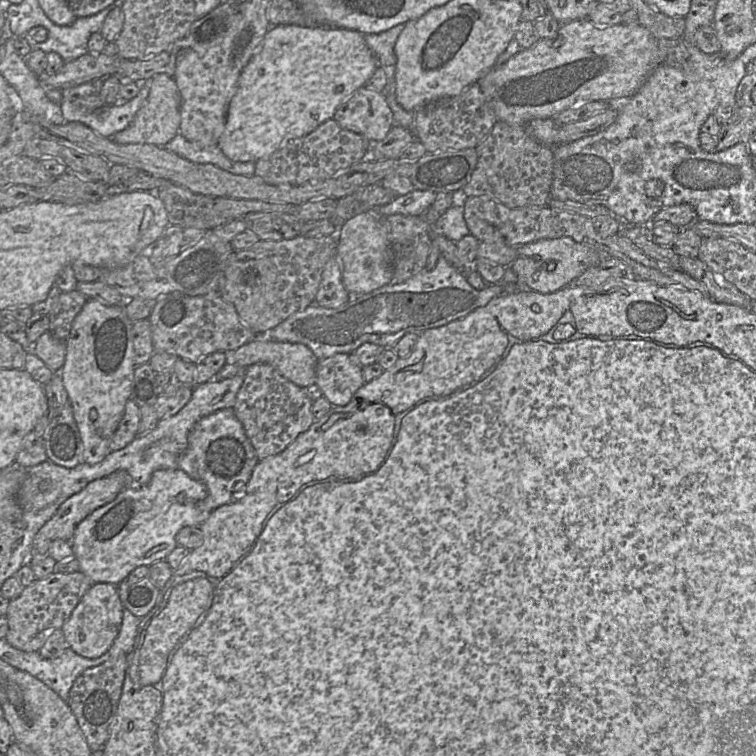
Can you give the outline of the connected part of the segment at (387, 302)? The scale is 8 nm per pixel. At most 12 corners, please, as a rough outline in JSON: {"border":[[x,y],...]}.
{"border":[[440,254],[403,283],[313,303],[267,337],[318,360],[391,348],[487,305]]}

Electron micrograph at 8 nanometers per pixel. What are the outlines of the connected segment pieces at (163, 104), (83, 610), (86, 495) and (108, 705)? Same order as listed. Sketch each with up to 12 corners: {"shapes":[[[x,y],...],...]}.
{"shapes":[[[156,74],[134,120],[111,139],[164,147],[180,128],[172,76]],[[93,583],[61,628],[69,648],[101,657],[119,634],[115,585]],[[116,471],[69,497],[33,539],[34,558],[56,539],[72,541],[76,527],[131,485]],[[127,654],[86,669],[68,705],[102,751],[122,694]]]}

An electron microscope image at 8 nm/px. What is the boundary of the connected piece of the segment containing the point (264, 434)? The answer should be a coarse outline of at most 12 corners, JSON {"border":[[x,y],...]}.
{"border":[[244,368],[232,407],[259,460],[314,423],[307,388]]}

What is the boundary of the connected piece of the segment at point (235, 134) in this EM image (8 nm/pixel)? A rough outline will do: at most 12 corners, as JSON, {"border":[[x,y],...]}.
{"border":[[271,26],[218,147],[257,162],[379,66],[364,35]]}

